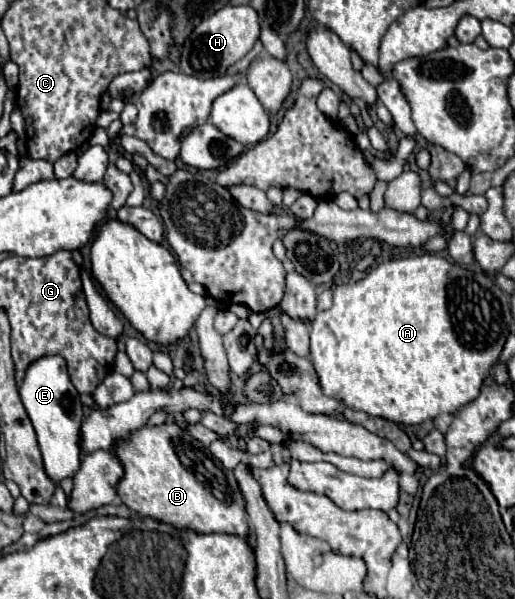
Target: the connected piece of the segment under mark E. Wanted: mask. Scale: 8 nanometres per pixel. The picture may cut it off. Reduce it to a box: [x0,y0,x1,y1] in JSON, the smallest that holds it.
[20,355,84,481]

